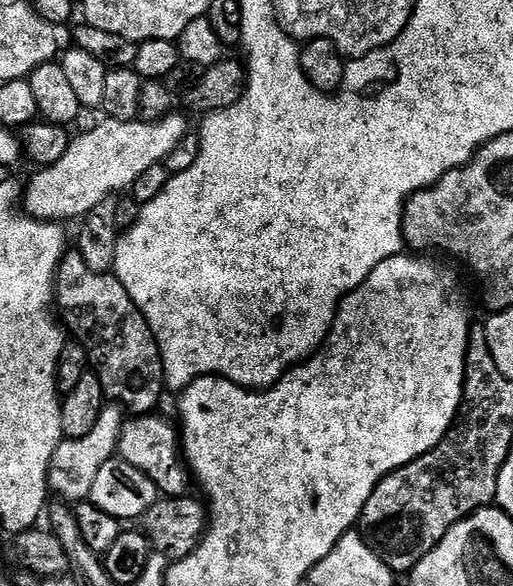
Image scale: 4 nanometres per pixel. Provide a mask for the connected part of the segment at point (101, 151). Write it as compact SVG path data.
M179 113L168 115L156 123L118 121L105 118L104 123L73 138L68 152L54 165L37 170L36 176L22 191L22 207L34 219L65 221L87 215L106 198L131 188L152 167L159 167L164 158L188 135L188 123Z

